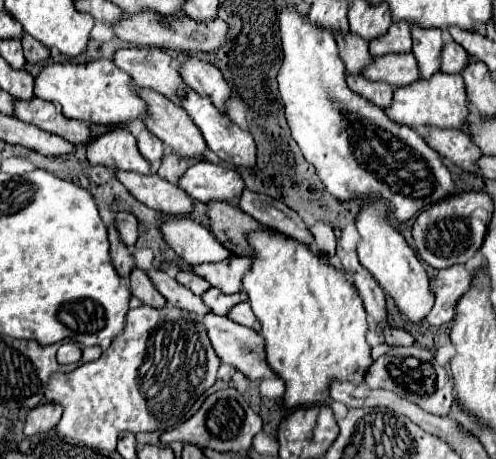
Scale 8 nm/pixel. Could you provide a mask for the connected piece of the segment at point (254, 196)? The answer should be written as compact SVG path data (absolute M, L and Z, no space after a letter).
M245 190L243 198L239 202L239 208L245 210L247 214L251 214L263 226L269 226L281 234L287 234L307 246L313 244L313 234L309 232L303 218L297 212L293 212L291 208L287 208L283 202L279 202L271 196Z

